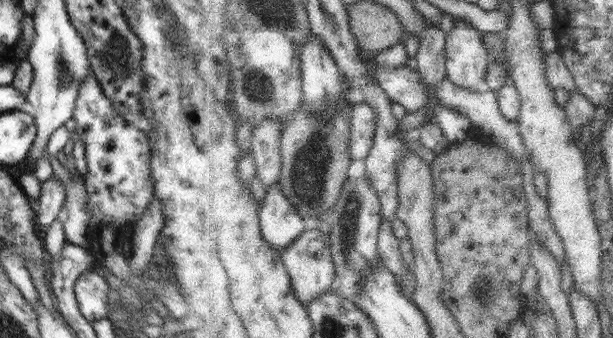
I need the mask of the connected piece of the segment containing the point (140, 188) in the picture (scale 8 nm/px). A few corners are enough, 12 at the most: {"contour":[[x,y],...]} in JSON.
{"contour":[[88,75],[73,118],[90,221],[140,219],[151,147]]}

